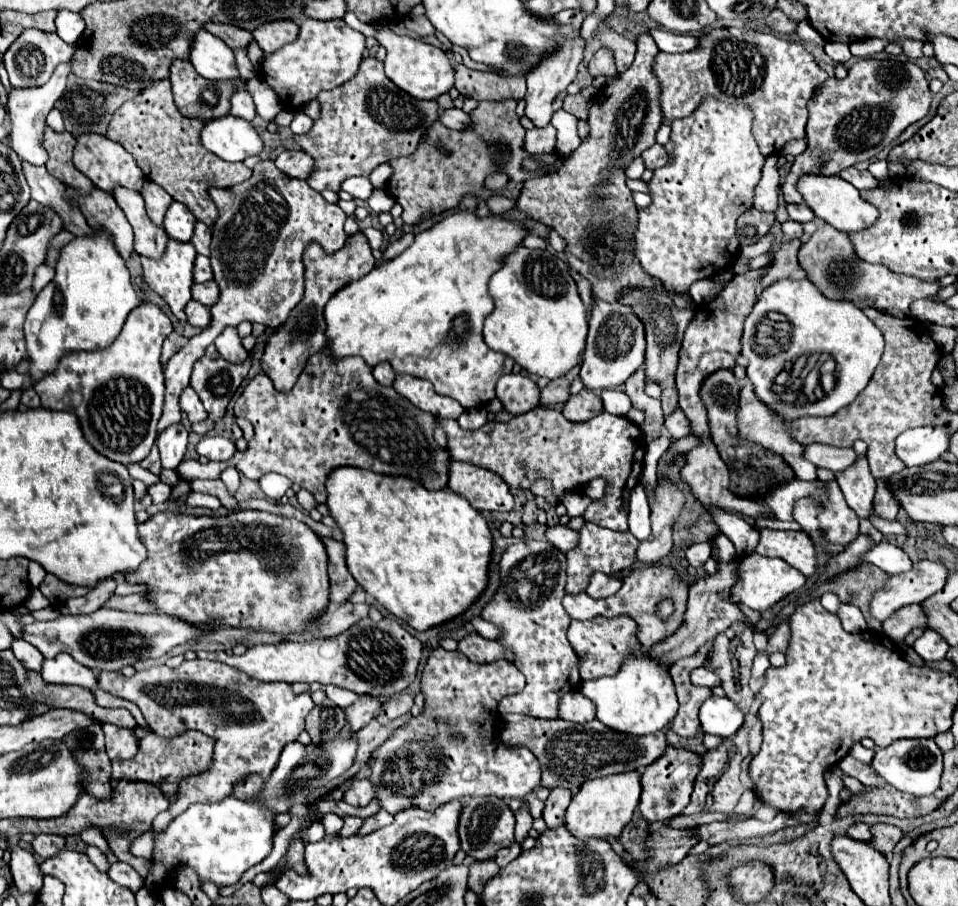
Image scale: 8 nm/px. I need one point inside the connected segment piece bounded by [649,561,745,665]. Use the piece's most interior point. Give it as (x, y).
(709, 611)

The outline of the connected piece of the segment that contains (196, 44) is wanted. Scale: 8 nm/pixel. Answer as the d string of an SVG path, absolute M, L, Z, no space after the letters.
M205 29L193 35L189 61L195 71L207 79L235 79L239 77L233 49Z

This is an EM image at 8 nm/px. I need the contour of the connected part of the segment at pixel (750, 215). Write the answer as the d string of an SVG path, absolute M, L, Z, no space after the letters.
M757 209L745 211L737 219L737 239L739 239L739 245L757 243L769 231L773 221L775 221L773 213L763 213L763 211L757 211Z

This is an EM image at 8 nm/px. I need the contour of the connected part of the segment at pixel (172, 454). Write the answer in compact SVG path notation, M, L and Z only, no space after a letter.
M173 423L157 435L155 443L161 453L163 469L175 469L187 449L187 429L181 423Z

